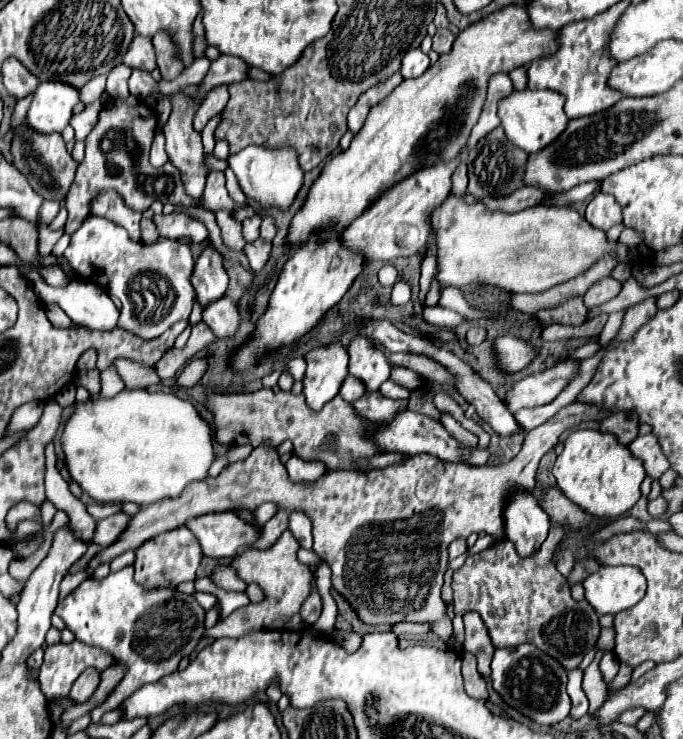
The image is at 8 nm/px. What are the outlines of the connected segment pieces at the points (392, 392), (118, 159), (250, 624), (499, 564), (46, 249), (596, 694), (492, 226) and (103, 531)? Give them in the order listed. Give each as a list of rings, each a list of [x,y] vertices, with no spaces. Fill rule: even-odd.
[[[387,380],[387,382],[379,388],[379,392],[381,392],[383,396],[387,396],[387,398],[393,398],[393,400],[399,400],[399,398],[409,398],[409,394],[411,394],[407,388],[403,388],[403,386],[395,384],[393,380]]]
[[[129,96],[125,100],[107,100],[103,104],[99,122],[85,140],[85,158],[79,164],[75,180],[65,198],[65,206],[69,210],[69,218],[65,224],[67,234],[75,232],[81,220],[87,218],[89,200],[99,190],[109,190],[109,188],[117,190],[123,196],[125,204],[137,212],[143,212],[155,200],[171,202],[171,204],[185,204],[185,206],[191,206],[195,202],[195,204],[201,204],[203,208],[209,208],[211,212],[217,212],[217,210],[235,212],[237,210],[235,200],[229,196],[225,188],[223,172],[209,172],[203,196],[199,200],[191,200],[191,196],[183,192],[183,178],[171,162],[163,164],[161,168],[151,166],[147,158],[147,150],[150,150],[156,129],[157,114],[141,98]]]
[[[285,530],[271,548],[265,548],[265,550],[247,548],[243,554],[235,556],[231,560],[231,564],[237,568],[239,576],[245,582],[261,584],[261,588],[265,590],[265,600],[259,604],[247,604],[247,606],[235,610],[233,614],[229,614],[229,618],[225,618],[223,622],[217,622],[211,630],[207,630],[205,636],[239,638],[239,636],[251,634],[255,630],[277,630],[277,628],[283,630],[285,624],[291,620],[291,616],[295,616],[299,612],[301,604],[311,594],[311,574],[307,574],[307,566],[297,560],[297,550],[299,550],[299,542],[293,538],[293,534],[289,530]]]
[[[551,528],[547,540],[541,544],[541,548],[535,550],[535,556],[527,556],[527,560],[523,560],[515,552],[515,544],[511,544],[511,540],[507,538],[491,544],[487,550],[479,554],[469,554],[465,564],[453,574],[451,588],[455,614],[465,614],[467,610],[479,612],[495,648],[511,648],[523,642],[533,642],[539,650],[559,660],[565,666],[565,670],[571,670],[581,664],[583,656],[591,648],[595,648],[595,642],[601,634],[601,624],[599,614],[591,608],[591,604],[587,604],[587,600],[577,602],[571,598],[571,584],[567,584],[567,578],[557,570],[555,564],[551,564],[551,548],[559,544],[559,536],[563,536],[563,532],[559,532],[559,528]]]
[[[41,226],[39,228],[39,252],[43,256],[51,254],[55,242],[61,238],[61,234],[64,234],[64,229],[61,230],[49,230],[47,226]]]
[[[598,651],[595,655],[595,660],[585,668],[585,678],[583,678],[583,690],[589,698],[589,714],[593,714],[605,700],[605,684],[603,684],[603,678],[601,678],[601,672],[599,672],[599,662],[603,657],[605,651]]]
[[[449,196],[431,214],[431,228],[437,232],[437,280],[441,286],[463,288],[471,282],[483,282],[497,286],[505,292],[543,292],[589,270],[603,256],[615,254],[619,262],[635,260],[635,246],[619,244],[619,240],[607,240],[607,234],[587,222],[571,206],[539,206],[525,208],[523,212],[487,212],[483,204],[465,204],[463,198]]]
[[[119,512],[119,516],[109,516],[105,520],[99,520],[97,526],[95,526],[95,536],[93,536],[93,542],[99,544],[101,548],[113,544],[117,540],[117,536],[125,530],[129,522],[129,516]]]

